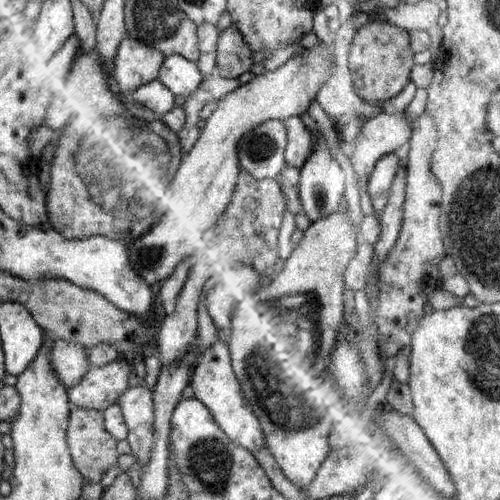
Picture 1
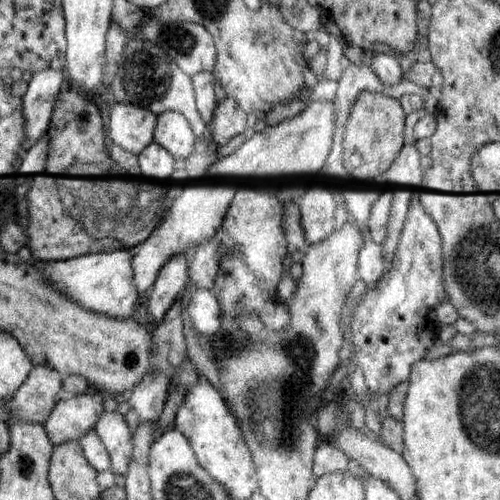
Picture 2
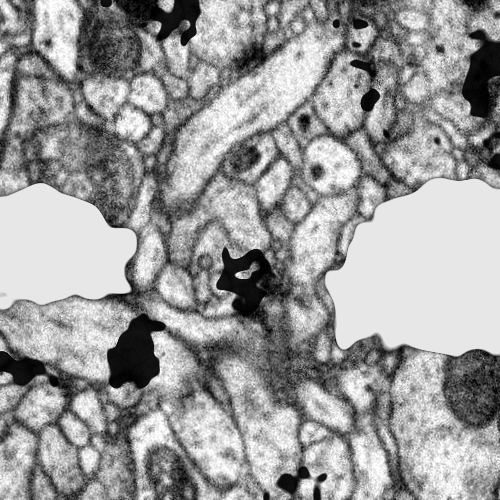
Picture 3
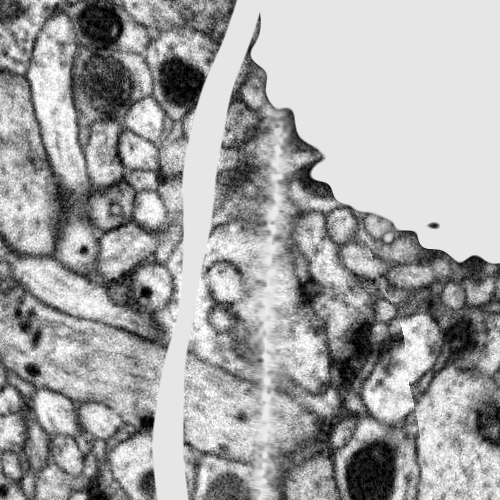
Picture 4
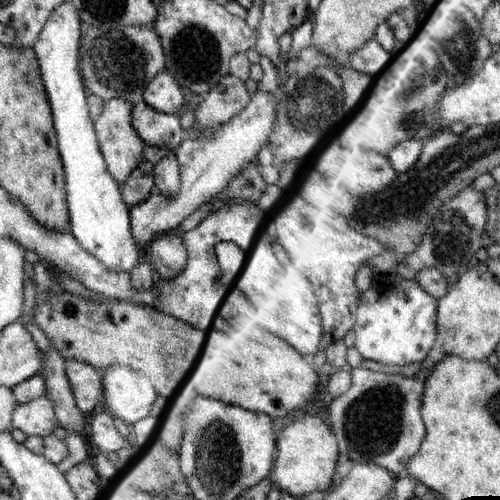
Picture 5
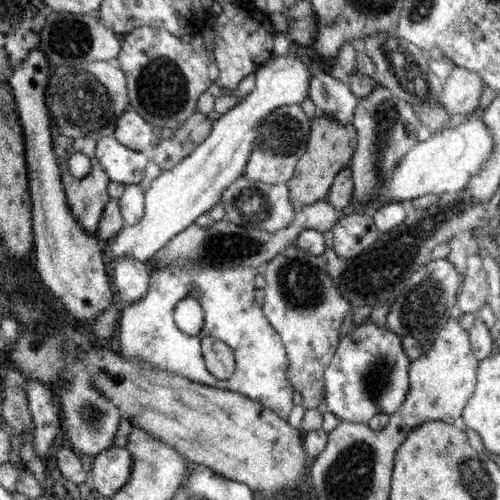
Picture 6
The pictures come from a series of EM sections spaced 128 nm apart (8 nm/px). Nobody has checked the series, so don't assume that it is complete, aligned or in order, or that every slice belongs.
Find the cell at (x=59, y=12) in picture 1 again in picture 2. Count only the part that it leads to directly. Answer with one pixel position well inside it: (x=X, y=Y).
(x=46, y=86)

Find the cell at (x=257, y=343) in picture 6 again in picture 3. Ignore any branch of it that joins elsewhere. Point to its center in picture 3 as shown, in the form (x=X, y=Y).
(x=214, y=251)

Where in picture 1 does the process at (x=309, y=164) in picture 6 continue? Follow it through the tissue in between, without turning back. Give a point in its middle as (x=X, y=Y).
(x=380, y=59)

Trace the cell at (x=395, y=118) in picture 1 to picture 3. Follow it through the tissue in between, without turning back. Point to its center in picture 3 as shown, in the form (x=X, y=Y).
(x=330, y=168)

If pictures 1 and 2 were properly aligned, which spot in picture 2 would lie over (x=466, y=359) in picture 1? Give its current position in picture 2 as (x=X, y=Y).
(x=459, y=400)

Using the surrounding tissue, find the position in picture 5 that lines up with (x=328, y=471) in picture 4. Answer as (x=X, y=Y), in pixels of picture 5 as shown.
(x=322, y=423)

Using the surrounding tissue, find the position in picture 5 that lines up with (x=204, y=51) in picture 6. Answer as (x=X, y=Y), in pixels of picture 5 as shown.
(x=235, y=14)

